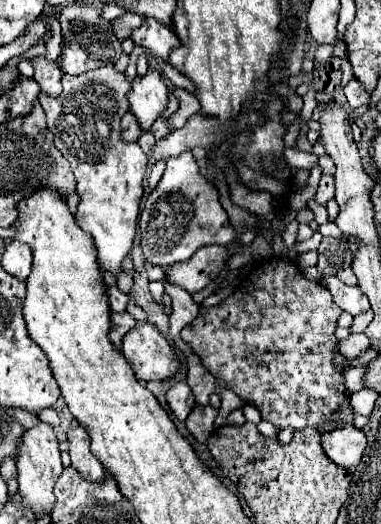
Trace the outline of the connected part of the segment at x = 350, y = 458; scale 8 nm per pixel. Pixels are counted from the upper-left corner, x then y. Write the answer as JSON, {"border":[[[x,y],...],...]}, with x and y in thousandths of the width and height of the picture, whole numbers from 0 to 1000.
{"border":[[[927,809],[843,832],[843,851],[869,882],[895,893],[932,893],[958,859],[958,828]]]}

